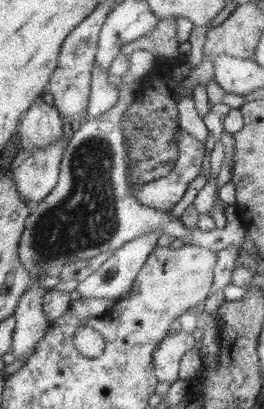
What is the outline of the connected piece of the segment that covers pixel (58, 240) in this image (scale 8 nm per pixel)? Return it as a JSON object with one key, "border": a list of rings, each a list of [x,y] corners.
{"border":[[[107,76],[107,80],[118,89],[118,100],[110,110],[94,117],[86,119],[80,127],[73,131],[69,143],[65,146],[59,166],[59,175],[52,190],[38,203],[34,212],[30,212],[24,221],[24,229],[18,239],[18,260],[30,275],[34,272],[42,272],[44,275],[57,276],[60,268],[74,260],[88,260],[101,252],[113,252],[120,248],[124,242],[140,236],[140,234],[166,234],[172,238],[178,238],[183,245],[194,244],[212,252],[218,252],[226,246],[240,247],[244,241],[246,230],[237,213],[237,207],[227,208],[225,225],[212,230],[186,229],[178,217],[172,217],[168,211],[152,209],[152,207],[140,205],[132,191],[128,190],[128,176],[125,163],[125,146],[123,144],[124,134],[120,128],[120,117],[126,111],[126,107],[134,99],[135,88],[122,85],[121,78]]]}

